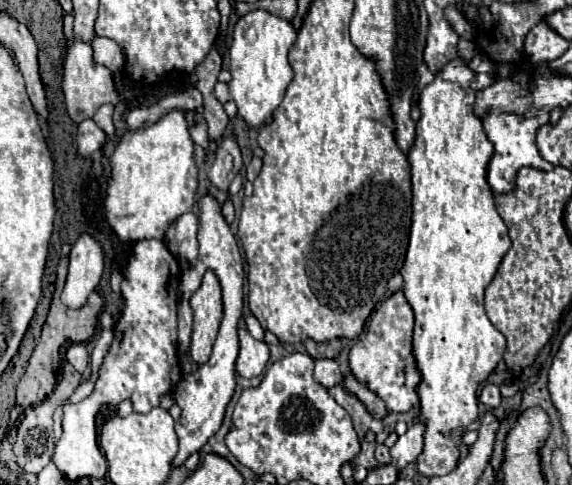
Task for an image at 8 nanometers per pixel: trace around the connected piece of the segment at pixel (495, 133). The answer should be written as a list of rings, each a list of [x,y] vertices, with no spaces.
[[[531,109],[529,111],[529,117],[517,117],[515,113],[501,113],[501,115],[489,115],[489,117],[483,117],[483,127],[485,127],[485,133],[489,137],[489,141],[493,143],[495,147],[495,153],[493,153],[493,159],[489,163],[489,169],[487,169],[487,181],[491,185],[493,191],[497,193],[505,193],[509,189],[513,189],[513,181],[515,181],[515,175],[521,167],[535,167],[539,171],[549,171],[553,169],[553,165],[549,165],[539,149],[537,149],[537,129],[541,125],[547,123],[547,113],[541,113],[539,117],[535,117],[537,109]]]

